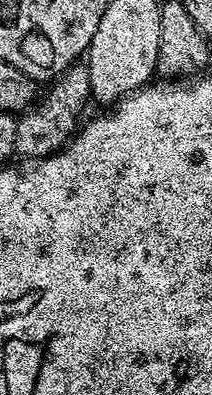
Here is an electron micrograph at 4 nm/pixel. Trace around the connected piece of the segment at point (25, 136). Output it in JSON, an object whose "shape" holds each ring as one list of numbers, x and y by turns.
{"shape":[[75,64,65,71,58,79,55,79,47,87,48,92,33,103,29,110,18,118,16,128,16,151,23,154,23,159,37,160,47,158,50,154,56,154,75,133,74,121,78,118,86,100,91,97,90,77,84,64]]}

